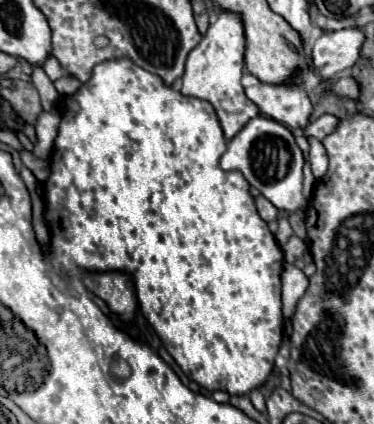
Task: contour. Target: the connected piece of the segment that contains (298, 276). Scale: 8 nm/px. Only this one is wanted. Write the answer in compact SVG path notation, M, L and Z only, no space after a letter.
M286 264L282 272L282 308L284 308L284 318L292 318L296 310L296 302L304 296L308 290L308 278L306 274L294 266Z

